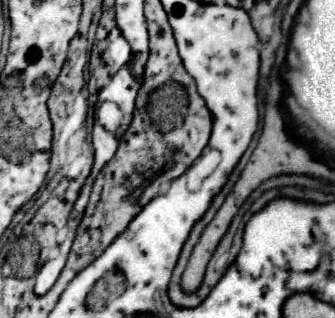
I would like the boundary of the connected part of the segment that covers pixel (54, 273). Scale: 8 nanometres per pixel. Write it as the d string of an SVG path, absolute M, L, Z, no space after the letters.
M62 249L62 255L58 255L56 259L42 265L42 269L40 269L38 277L36 277L36 281L38 281L38 285L34 287L36 295L44 295L44 293L48 293L52 289L52 285L56 283L60 271L64 269L64 263L66 263L66 257L68 257L66 253L68 253L68 249Z

